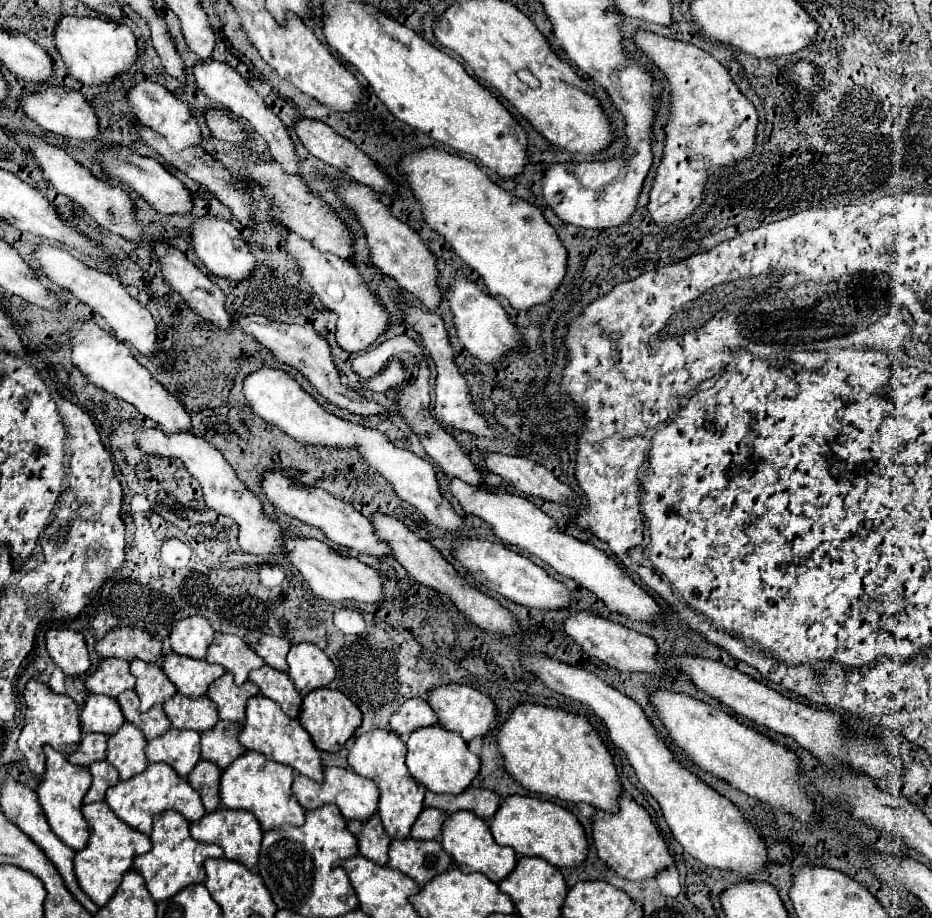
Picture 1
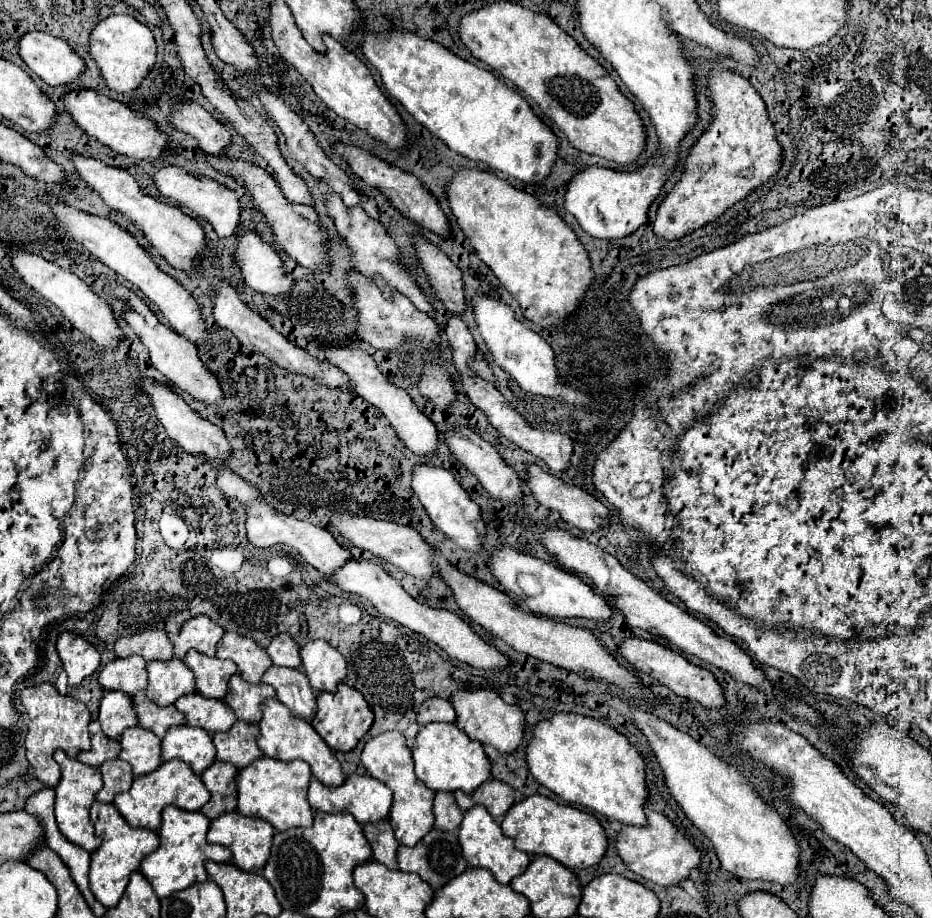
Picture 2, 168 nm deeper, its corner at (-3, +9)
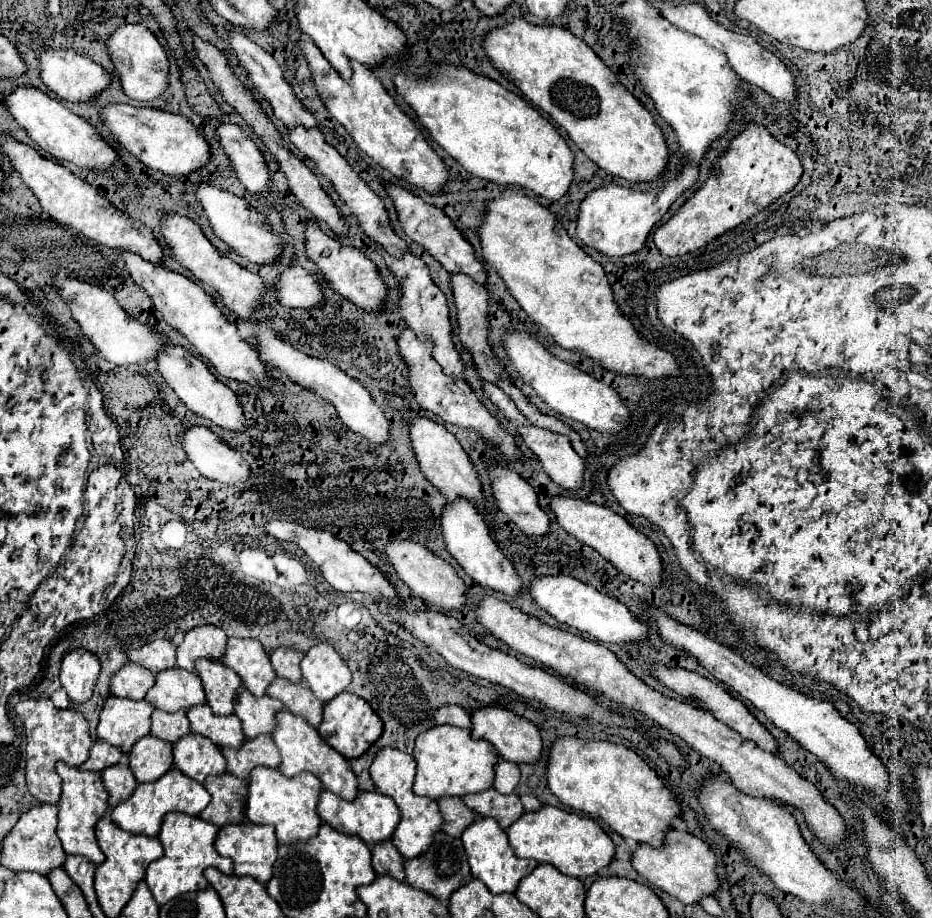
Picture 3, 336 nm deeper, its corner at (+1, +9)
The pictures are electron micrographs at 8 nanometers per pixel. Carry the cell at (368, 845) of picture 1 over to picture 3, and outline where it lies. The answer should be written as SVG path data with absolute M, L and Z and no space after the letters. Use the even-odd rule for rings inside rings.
M383 842L383 844L375 844L371 848L373 854L373 868L375 872L381 876L391 876L399 882L405 882L405 872L403 872L403 856L399 854L399 850L391 844L391 842Z

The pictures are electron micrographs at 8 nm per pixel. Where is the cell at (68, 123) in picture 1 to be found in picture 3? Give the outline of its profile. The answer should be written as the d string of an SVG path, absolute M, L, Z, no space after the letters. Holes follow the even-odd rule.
M111 104L103 108L101 116L113 136L151 170L161 170L169 176L189 176L209 164L209 142L185 116L155 108L135 108L129 104Z

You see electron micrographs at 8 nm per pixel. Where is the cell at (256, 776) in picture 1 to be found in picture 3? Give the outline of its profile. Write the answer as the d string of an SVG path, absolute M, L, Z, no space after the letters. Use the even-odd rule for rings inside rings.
M259 766L249 776L249 798L247 798L247 820L253 824L273 824L277 840L281 844L303 842L317 834L321 818L317 816L319 794L323 792L321 780L309 772L301 772L293 778L283 776L277 768Z

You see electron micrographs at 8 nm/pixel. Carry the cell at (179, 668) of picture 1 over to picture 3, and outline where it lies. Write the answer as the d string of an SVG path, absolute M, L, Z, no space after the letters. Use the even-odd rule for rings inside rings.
M197 660L197 670L203 680L207 694L207 704L217 716L233 714L233 704L237 690L243 686L243 680L235 670L215 660Z

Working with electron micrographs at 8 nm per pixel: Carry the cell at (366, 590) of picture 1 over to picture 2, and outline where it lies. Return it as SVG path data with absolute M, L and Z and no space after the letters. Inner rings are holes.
M349 558L341 568L335 570L335 574L325 576L325 580L331 586L337 586L337 588L341 588L345 592L351 592L351 594L359 594L361 598L369 600L383 616L387 616L387 618L391 618L391 620L395 620L395 622L411 628L413 632L423 634L429 640L433 640L439 648L443 648L455 660L461 660L461 662L465 662L469 666L483 668L483 670L495 670L495 668L505 668L507 666L507 658L501 652L497 652L493 646L485 644L473 632L473 628L465 620L461 620L457 614L453 614L449 610L439 610L439 608L431 608L431 606L419 604L415 598L411 598L401 588L401 584L393 576L389 576L373 560Z

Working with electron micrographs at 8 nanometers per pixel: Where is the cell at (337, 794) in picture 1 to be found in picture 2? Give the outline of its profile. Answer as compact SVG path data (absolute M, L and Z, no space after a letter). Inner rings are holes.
M349 774L341 786L327 786L327 784L319 782L317 778L313 778L311 784L309 784L307 798L309 798L309 804L315 810L321 810L321 812L341 812L341 810L345 810L345 812L353 814L359 824L363 824L363 822L375 822L375 820L387 818L393 794L383 782L375 780L373 776Z

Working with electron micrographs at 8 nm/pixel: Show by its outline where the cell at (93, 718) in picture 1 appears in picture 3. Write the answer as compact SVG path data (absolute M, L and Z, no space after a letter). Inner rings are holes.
M109 696L101 710L97 726L99 740L129 754L133 744L143 736L151 734L151 714L155 708L145 700L129 700Z

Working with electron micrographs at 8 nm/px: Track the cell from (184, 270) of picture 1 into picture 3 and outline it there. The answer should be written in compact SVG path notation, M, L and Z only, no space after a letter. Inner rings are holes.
M255 322L255 328L257 328L257 334L259 334L259 340L257 340L257 350L259 350L259 356L269 364L269 366L275 366L279 368L283 374L287 374L293 382L297 382L299 386L315 392L317 396L329 400L335 408L337 408L337 414L341 416L341 422L355 434L367 438L371 444L379 446L379 444L387 444L389 442L389 420L385 418L383 410L375 404L375 400L369 396L369 392L353 378L349 378L343 370L339 370L337 366L333 366L331 362L327 360L319 360L319 358L311 358L299 350L295 350L289 342L283 342L279 336L275 336L273 330L269 330L265 324L257 324Z

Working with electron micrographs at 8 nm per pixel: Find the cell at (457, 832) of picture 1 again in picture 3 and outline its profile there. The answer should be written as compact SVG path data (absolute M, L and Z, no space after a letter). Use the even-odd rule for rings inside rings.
M479 818L471 824L471 828L467 828L461 836L465 852L469 856L469 866L471 866L471 874L473 878L479 878L493 894L503 894L503 892L515 892L519 882L529 876L537 862L535 860L523 860L517 858L513 848L509 846L509 838L507 832L503 828L499 828L499 824L491 818Z

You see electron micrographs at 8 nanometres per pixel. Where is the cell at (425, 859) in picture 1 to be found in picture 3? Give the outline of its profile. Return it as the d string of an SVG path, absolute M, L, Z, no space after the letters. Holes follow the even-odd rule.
M439 832L435 836L431 848L423 856L419 856L415 860L405 860L405 874L407 874L407 884L411 884L413 888L419 888L423 892L431 892L431 896L435 896L441 902L447 902L451 892L455 892L463 884L469 884L473 878L469 872L467 854L463 850L461 840L451 838L445 832Z

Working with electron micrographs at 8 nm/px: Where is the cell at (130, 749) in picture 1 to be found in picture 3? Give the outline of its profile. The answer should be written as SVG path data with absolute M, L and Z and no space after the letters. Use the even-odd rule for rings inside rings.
M155 736L141 738L131 754L129 768L137 782L155 782L173 766L173 746Z

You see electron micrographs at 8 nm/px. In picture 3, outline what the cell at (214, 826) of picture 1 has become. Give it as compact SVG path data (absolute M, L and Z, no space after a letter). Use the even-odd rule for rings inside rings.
M251 822L245 824L231 824L223 826L217 836L217 852L221 856L229 856L235 864L235 876L253 876L261 884L267 884L273 872L273 864L277 860L277 838L275 838L275 828L271 826L255 826Z

